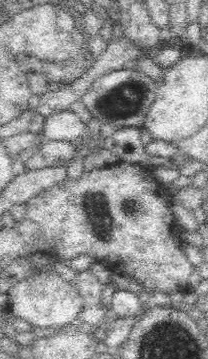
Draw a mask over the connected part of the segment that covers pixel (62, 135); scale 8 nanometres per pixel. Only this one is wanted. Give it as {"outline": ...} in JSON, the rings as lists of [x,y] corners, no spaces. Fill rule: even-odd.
{"outline":[[[70,109],[56,111],[45,118],[43,134],[45,140],[73,142],[85,132],[85,124]]]}

